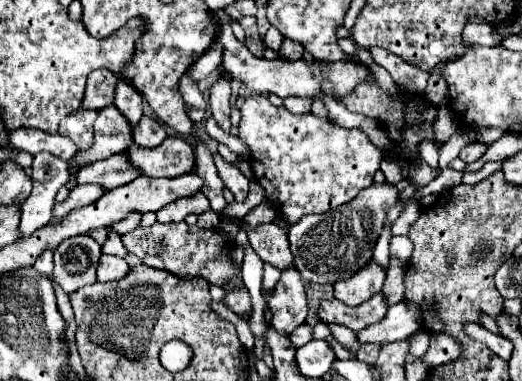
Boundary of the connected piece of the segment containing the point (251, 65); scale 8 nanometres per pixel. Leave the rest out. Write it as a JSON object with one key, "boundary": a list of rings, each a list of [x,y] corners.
{"boundary":[[[223,25],[219,35],[217,35],[217,41],[223,45],[223,61],[219,65],[221,73],[229,79],[237,79],[241,81],[245,87],[253,89],[255,93],[275,93],[279,95],[281,99],[289,97],[289,95],[297,95],[297,97],[317,97],[321,93],[325,95],[331,95],[331,97],[341,97],[345,93],[351,93],[355,89],[357,83],[363,81],[363,77],[369,77],[369,69],[365,65],[355,65],[355,63],[345,63],[345,61],[339,61],[339,63],[313,63],[313,65],[307,65],[303,59],[301,61],[285,61],[285,59],[273,59],[273,61],[267,61],[263,57],[255,57],[245,45],[241,45],[231,27],[229,25]]]}

